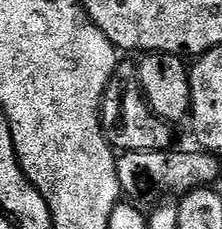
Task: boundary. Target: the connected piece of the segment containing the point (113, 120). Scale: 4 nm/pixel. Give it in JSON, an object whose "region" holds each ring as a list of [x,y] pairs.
{"region":[[[124,58],[119,61],[112,75],[112,81],[106,86],[104,100],[100,104],[100,121],[104,127],[104,136],[112,143],[113,149],[125,152],[168,152],[173,147],[173,125],[158,118],[148,105],[140,85],[140,69],[137,61]]]}

